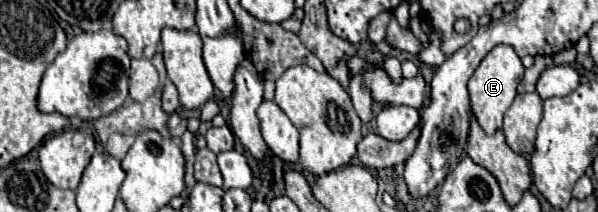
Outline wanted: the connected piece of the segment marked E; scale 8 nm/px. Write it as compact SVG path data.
M496 45L482 59L478 69L470 77L470 81L468 81L470 107L472 107L472 113L476 115L480 127L484 129L484 133L492 135L496 129L502 127L502 115L512 105L512 101L516 97L516 87L522 81L522 75L524 75L524 65L522 65L520 57L516 55L516 51L510 45Z

